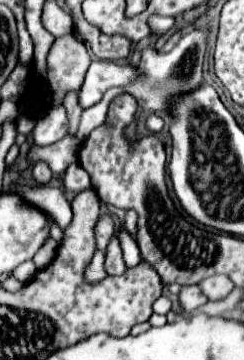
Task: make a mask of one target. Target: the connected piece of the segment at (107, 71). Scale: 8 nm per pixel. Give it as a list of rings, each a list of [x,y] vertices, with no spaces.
[[[94,61],[80,89],[82,109],[96,105],[110,87],[128,87],[140,77],[142,73],[134,65],[118,65],[114,61]]]

